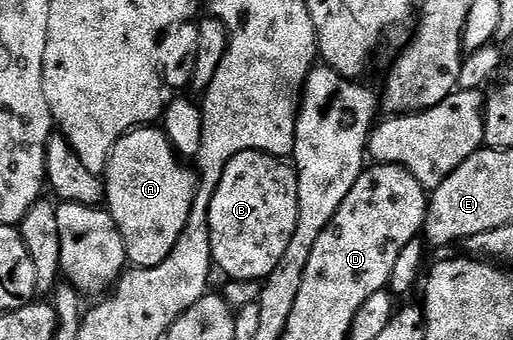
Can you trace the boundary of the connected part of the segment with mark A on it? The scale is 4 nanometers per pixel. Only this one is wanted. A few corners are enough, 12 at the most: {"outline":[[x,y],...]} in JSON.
{"outline":[[160,126],[102,173],[128,264],[174,250],[198,187]]}

